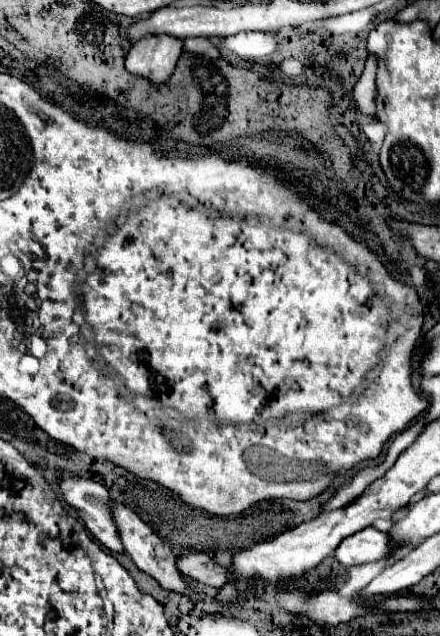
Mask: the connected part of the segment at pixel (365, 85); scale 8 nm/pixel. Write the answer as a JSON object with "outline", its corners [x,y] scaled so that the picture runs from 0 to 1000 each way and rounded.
{"outline":[[[839,88],[830,97],[830,110],[820,116],[820,123],[811,126],[811,132],[802,135],[802,160],[816,170],[816,176],[834,186],[834,189],[857,189],[852,179],[852,113],[857,113],[857,101],[861,91]]]}

